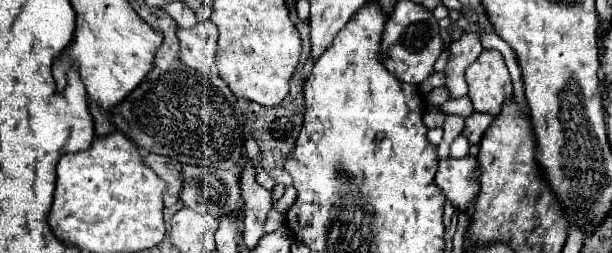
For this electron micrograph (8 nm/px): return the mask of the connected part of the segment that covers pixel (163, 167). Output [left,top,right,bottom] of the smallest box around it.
[144,153,182,207]

